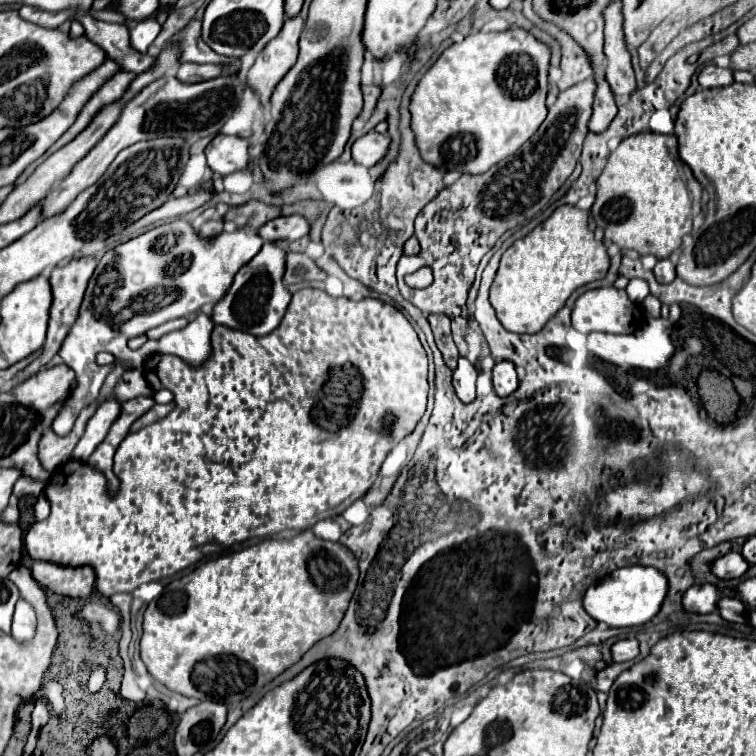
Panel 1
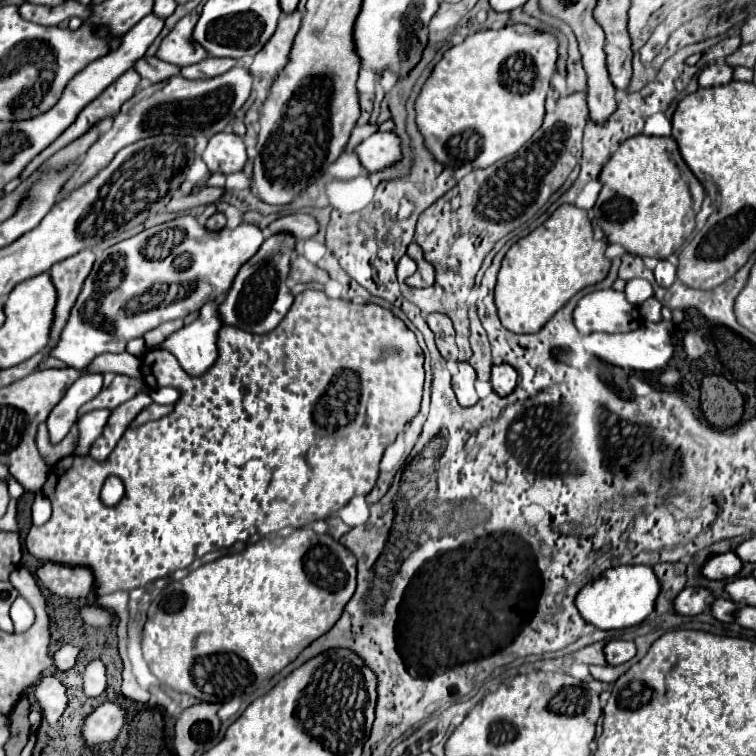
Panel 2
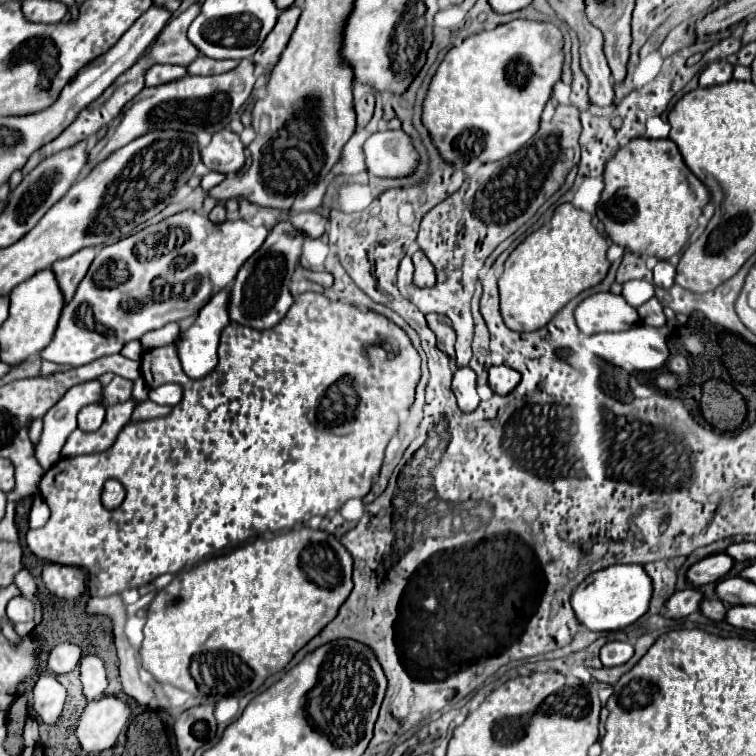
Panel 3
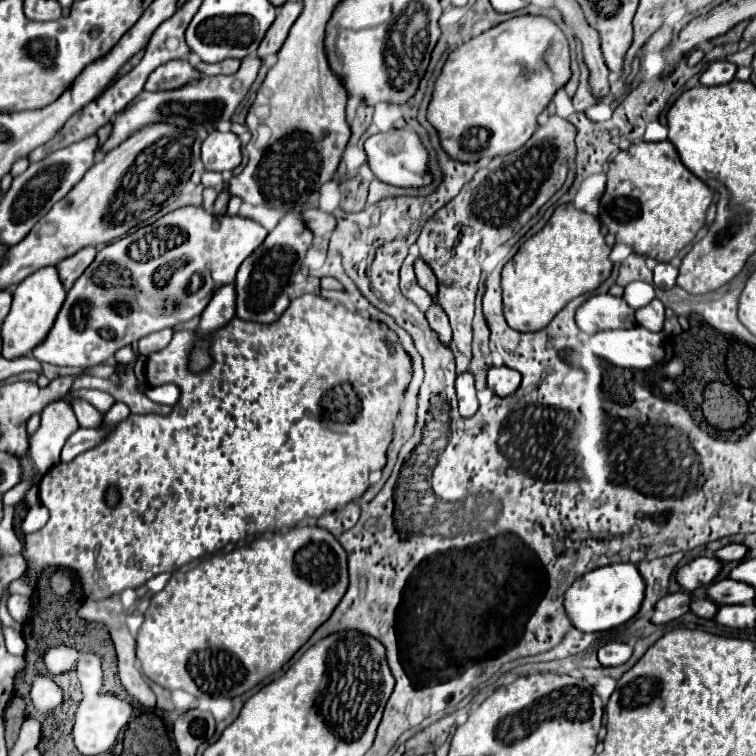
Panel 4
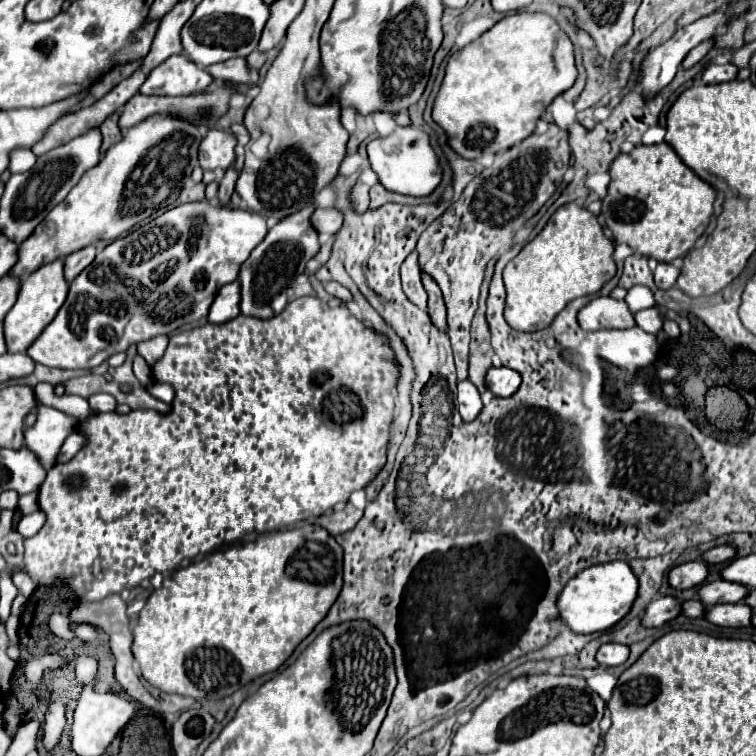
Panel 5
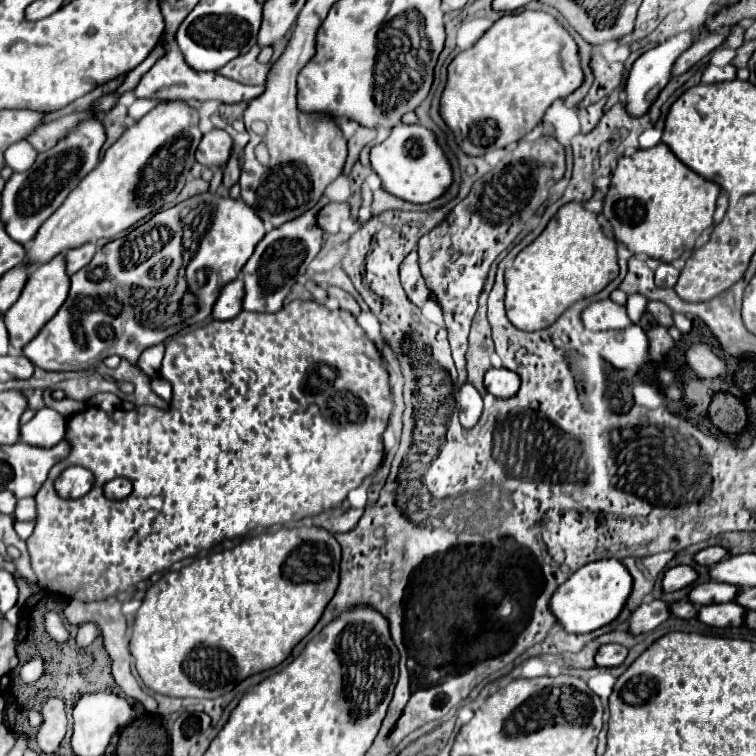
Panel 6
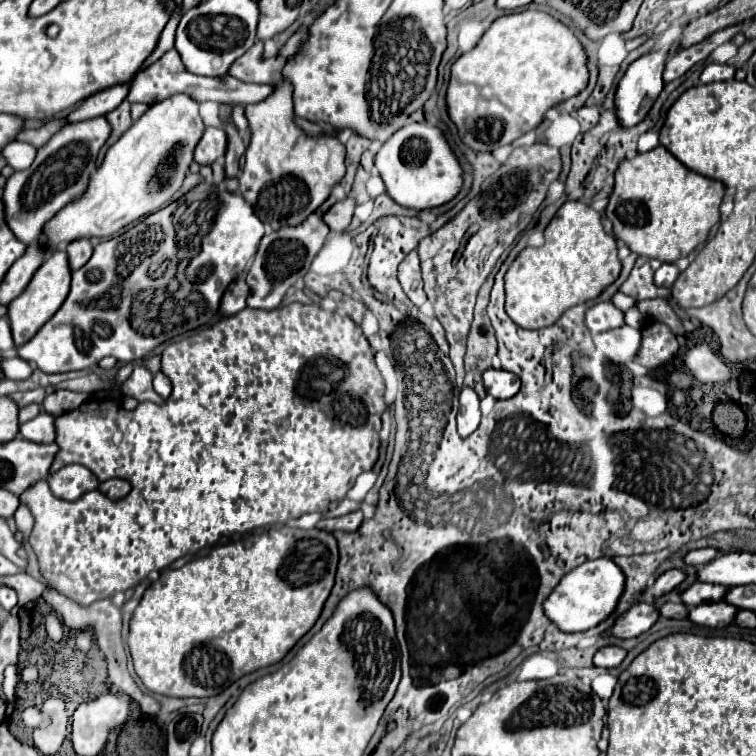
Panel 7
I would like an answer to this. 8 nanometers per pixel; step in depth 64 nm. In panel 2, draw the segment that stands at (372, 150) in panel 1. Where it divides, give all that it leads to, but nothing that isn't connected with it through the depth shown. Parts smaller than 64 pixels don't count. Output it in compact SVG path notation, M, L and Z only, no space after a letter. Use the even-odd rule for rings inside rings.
M374 132L356 146L356 154L368 172L376 172L400 158L400 140L394 132Z

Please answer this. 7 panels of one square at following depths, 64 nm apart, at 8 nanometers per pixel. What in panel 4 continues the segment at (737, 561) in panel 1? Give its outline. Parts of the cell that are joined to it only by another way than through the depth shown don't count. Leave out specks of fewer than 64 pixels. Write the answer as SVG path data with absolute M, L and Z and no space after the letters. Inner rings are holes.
M702 556L702 558L696 558L694 562L686 564L684 568L680 568L676 574L676 580L684 590L694 592L696 588L714 582L714 578L720 574L722 566L724 566L724 562L720 558Z

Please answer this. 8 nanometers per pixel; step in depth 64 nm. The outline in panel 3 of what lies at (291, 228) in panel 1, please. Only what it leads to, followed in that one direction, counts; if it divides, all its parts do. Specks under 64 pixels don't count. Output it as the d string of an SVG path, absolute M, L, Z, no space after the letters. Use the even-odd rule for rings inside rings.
M298 212L290 214L288 222L300 230L302 234L308 234L310 238L320 238L326 232L326 220L316 212Z

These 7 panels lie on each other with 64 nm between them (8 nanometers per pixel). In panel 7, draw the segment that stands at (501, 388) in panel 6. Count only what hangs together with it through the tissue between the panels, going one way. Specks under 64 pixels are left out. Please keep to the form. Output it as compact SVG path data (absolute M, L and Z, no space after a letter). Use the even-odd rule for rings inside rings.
M490 368L484 372L484 388L494 398L506 400L506 398L512 398L520 390L520 378L516 378L516 374L512 372Z

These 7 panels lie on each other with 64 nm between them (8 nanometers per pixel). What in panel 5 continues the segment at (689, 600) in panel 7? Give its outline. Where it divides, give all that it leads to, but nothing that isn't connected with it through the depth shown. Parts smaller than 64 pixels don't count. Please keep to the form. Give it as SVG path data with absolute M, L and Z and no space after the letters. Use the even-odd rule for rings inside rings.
M716 580L716 582L708 582L704 584L698 594L700 600L706 606L714 606L714 604L722 604L722 602L742 602L748 596L748 588L736 582L728 582L728 580Z

